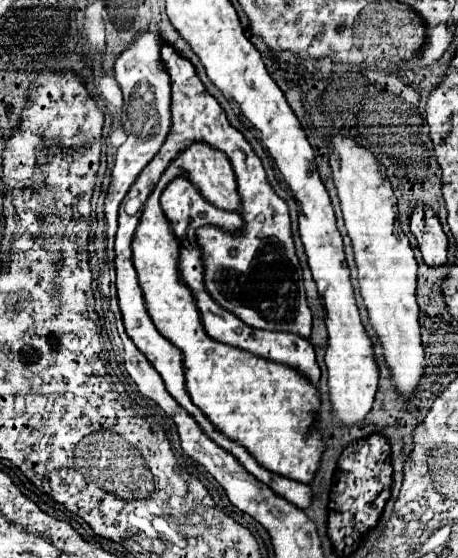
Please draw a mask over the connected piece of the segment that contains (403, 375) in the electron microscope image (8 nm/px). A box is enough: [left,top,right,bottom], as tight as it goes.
[329,133,425,397]

